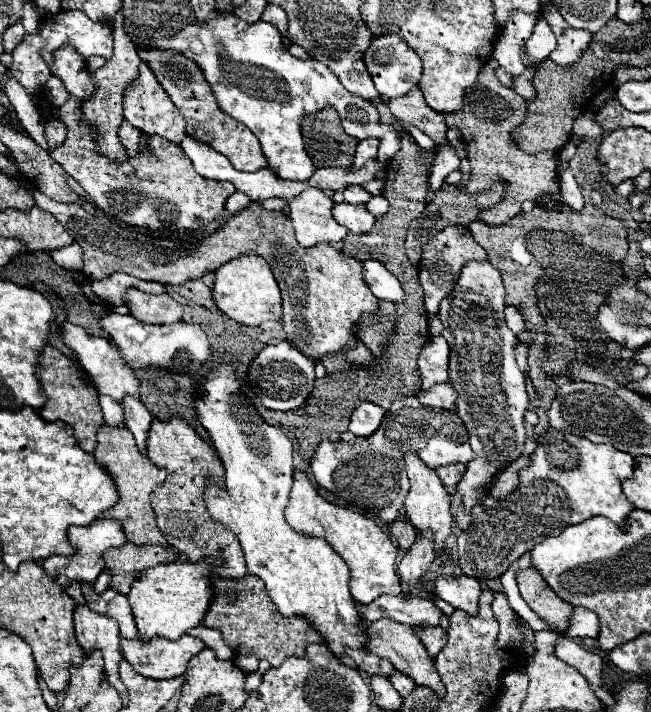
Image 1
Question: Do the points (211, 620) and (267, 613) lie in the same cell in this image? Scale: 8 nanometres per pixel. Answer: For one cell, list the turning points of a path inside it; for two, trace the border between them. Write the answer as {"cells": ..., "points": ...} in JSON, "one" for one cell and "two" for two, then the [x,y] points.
{"cells":"one","points":[[257,615]]}

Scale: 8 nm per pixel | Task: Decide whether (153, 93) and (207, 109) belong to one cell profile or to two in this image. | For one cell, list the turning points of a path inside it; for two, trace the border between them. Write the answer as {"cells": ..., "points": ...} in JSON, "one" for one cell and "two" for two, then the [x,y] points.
{"cells":"two","points":[[142,61],[150,68],[150,71],[155,75],[163,90],[167,92],[173,104],[181,111],[186,120],[186,133],[188,135]]}

